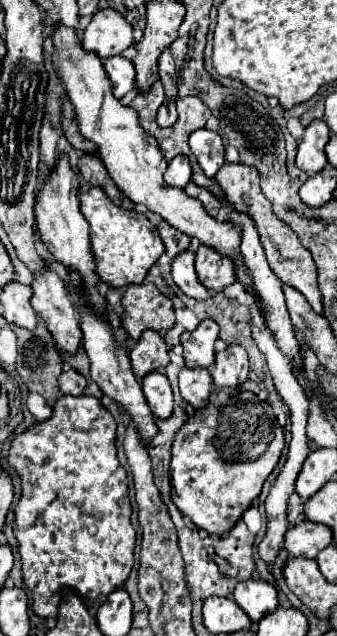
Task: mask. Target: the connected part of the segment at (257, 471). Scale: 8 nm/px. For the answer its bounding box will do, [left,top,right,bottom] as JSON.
[172,391,284,535]

